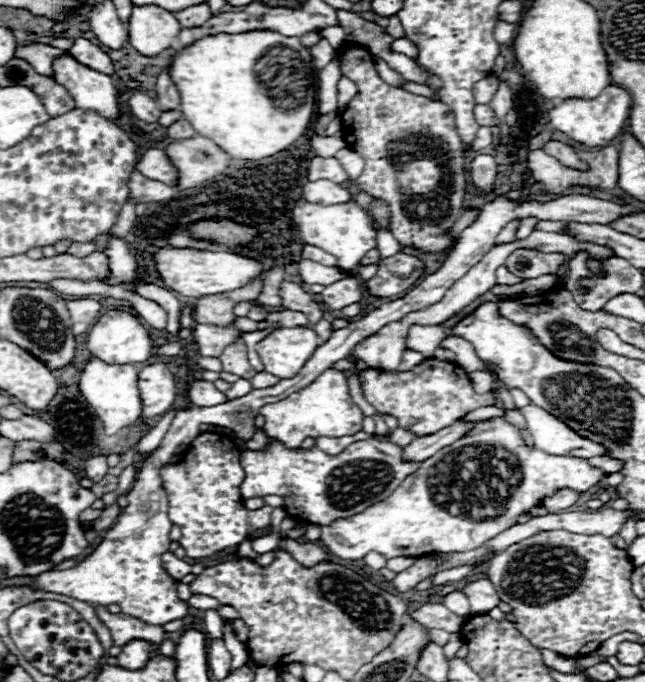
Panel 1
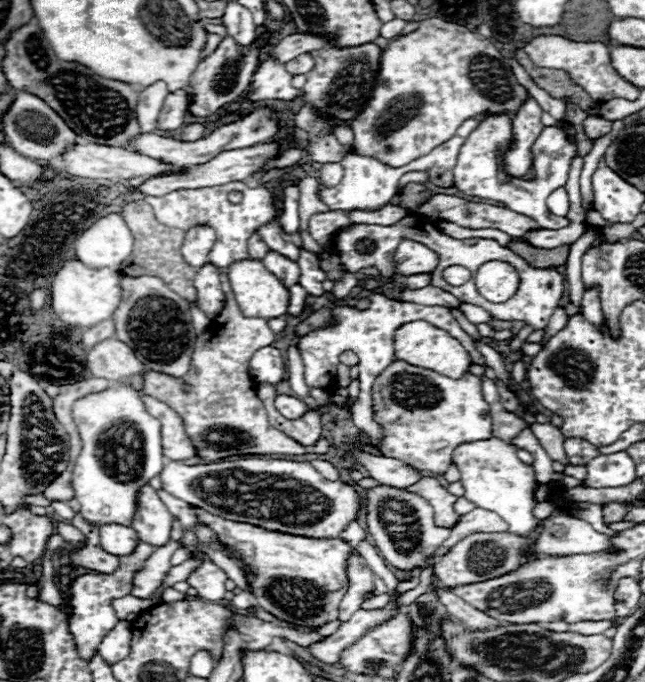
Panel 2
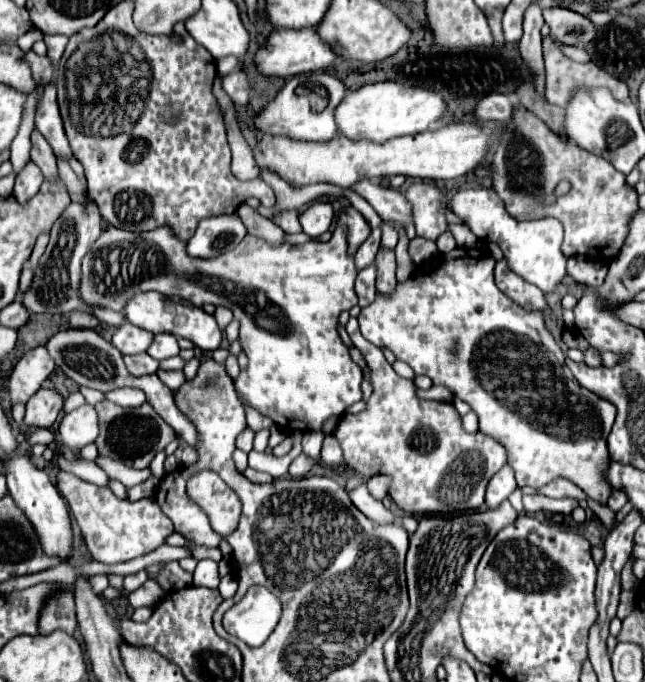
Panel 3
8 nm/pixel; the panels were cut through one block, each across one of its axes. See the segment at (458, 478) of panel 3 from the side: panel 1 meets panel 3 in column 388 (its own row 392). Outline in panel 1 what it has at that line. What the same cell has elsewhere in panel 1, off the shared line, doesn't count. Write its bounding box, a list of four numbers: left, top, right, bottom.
[362,358,496,436]

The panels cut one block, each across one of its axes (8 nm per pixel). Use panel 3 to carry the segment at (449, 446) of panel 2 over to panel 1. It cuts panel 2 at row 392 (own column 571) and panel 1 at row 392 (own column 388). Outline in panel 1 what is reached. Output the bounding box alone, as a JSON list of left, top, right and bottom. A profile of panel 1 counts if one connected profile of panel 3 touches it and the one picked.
[260,368,364,448]

